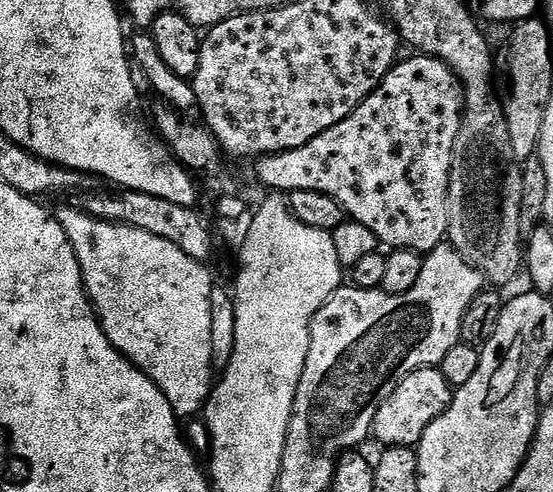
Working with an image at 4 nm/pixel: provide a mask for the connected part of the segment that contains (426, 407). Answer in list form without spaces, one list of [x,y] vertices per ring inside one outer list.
[[[423,367],[412,371],[412,375],[408,375],[404,383],[400,383],[400,387],[396,387],[396,391],[392,391],[388,399],[384,399],[383,406],[376,413],[373,440],[378,440],[379,446],[382,447],[396,449],[417,447],[424,431],[428,431],[430,424],[440,419],[440,415],[444,415],[444,411],[452,403],[454,390],[455,386],[448,383],[441,368]]]

